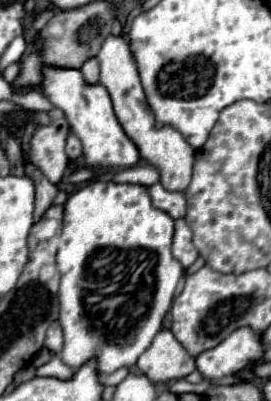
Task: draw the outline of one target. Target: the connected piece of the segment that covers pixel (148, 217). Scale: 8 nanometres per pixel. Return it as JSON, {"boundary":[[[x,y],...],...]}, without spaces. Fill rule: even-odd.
{"boundary":[[[96,181],[68,197],[64,205],[64,227],[58,237],[58,273],[60,273],[60,325],[64,329],[64,349],[60,359],[78,369],[96,357],[98,373],[108,375],[120,367],[134,367],[136,359],[150,347],[162,329],[162,319],[170,311],[182,265],[172,257],[174,219],[158,211],[148,195],[148,187],[132,183]]]}

